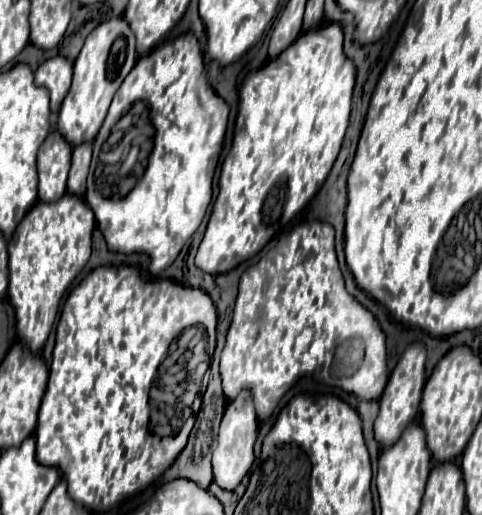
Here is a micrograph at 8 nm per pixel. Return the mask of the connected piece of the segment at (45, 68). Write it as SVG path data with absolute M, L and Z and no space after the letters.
M56 56L46 60L36 70L36 86L44 86L50 90L50 110L52 118L56 120L62 100L72 84L72 64L64 56Z

